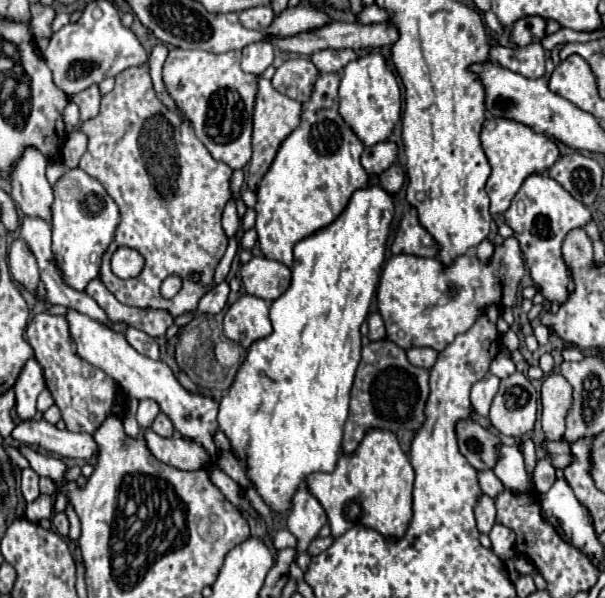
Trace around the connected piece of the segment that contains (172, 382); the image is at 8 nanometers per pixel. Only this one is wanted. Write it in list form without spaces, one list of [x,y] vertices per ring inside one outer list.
[[[68,311],[66,315],[68,323],[70,323],[70,337],[76,341],[76,353],[100,367],[104,373],[108,373],[122,389],[128,397],[134,399],[154,399],[160,405],[160,411],[168,415],[168,419],[174,423],[174,427],[180,431],[182,437],[190,437],[192,441],[200,443],[212,463],[216,465],[218,459],[218,447],[214,443],[214,435],[220,431],[218,423],[216,423],[216,413],[218,413],[218,403],[212,397],[200,395],[200,393],[192,393],[188,389],[184,389],[178,379],[174,377],[172,369],[164,363],[164,361],[154,361],[148,359],[146,355],[140,355],[136,349],[132,349],[128,345],[128,341],[124,339],[122,333],[112,331],[108,325],[102,325],[98,321],[92,321],[90,317],[78,313],[78,311]]]

